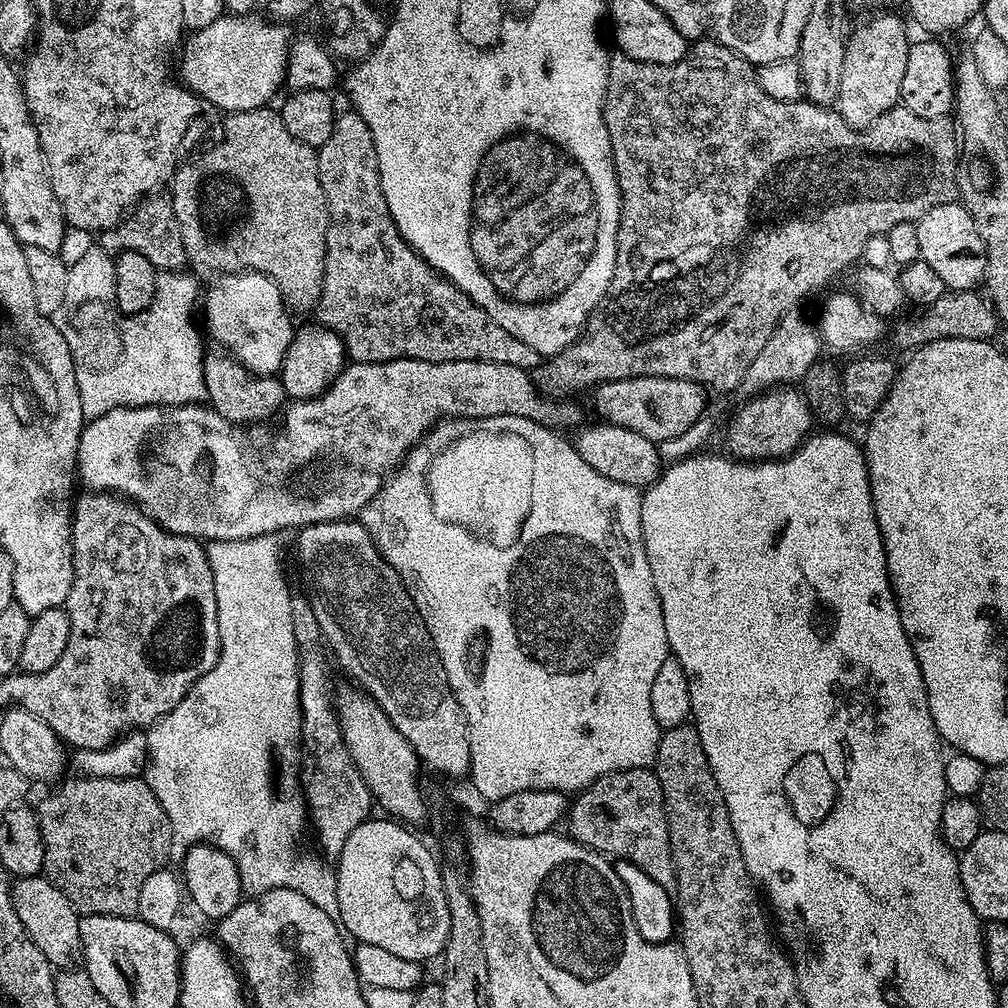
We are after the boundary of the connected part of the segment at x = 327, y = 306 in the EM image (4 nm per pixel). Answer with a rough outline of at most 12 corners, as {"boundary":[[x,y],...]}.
{"boundary":[[370,126],[318,149],[317,321],[355,362],[534,370],[402,238]]}

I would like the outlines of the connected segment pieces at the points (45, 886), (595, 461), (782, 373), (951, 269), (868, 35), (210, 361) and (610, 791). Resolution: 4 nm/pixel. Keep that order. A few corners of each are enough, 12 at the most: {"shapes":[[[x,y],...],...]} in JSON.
{"shapes":[[[47,876],[12,886],[18,922],[53,969],[81,963],[80,916]],[[617,424],[581,427],[576,453],[602,478],[641,490],[661,449]],[[793,310],[750,362],[741,397],[800,382],[822,356],[812,324]],[[959,202],[915,221],[920,259],[945,289],[984,279],[986,248]],[[892,10],[851,29],[834,105],[869,128],[900,104],[910,47]],[[204,353],[207,403],[248,426],[285,407],[275,375],[232,353]],[[652,768],[598,778],[567,835],[676,891],[668,815]]]}

